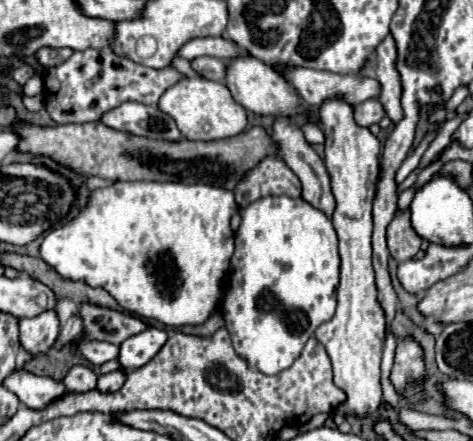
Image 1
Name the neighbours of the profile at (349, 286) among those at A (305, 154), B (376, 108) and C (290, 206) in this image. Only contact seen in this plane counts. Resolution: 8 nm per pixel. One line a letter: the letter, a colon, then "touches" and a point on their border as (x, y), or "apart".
A: touches (330, 187)
B: touches (356, 119)
C: touches (338, 275)

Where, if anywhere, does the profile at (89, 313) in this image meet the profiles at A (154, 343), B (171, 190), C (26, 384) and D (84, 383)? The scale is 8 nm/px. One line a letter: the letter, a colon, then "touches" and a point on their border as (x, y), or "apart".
A: touches (133, 335)
B: touches (135, 314)
C: apart
D: apart

